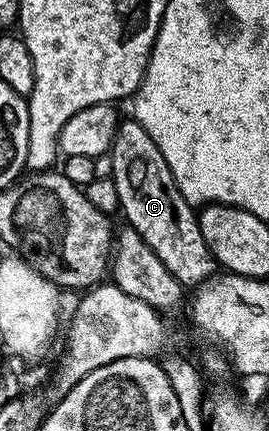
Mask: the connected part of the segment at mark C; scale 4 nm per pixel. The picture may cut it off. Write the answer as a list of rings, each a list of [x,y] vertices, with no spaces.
[[[134,117],[128,119],[121,118],[116,125],[116,131],[112,134],[113,173],[111,175],[114,185],[118,185],[118,201],[120,202],[120,211],[125,215],[127,226],[133,227],[158,253],[162,265],[174,273],[174,277],[180,282],[180,286],[185,289],[195,289],[201,283],[206,282],[217,274],[218,264],[216,258],[212,256],[211,249],[206,245],[202,237],[200,220],[193,204],[186,201],[186,197],[178,189],[174,181],[174,173],[170,173],[170,165],[166,165],[166,157],[158,153],[158,145],[154,145],[154,140],[150,138],[150,133],[142,129],[142,125]]]

